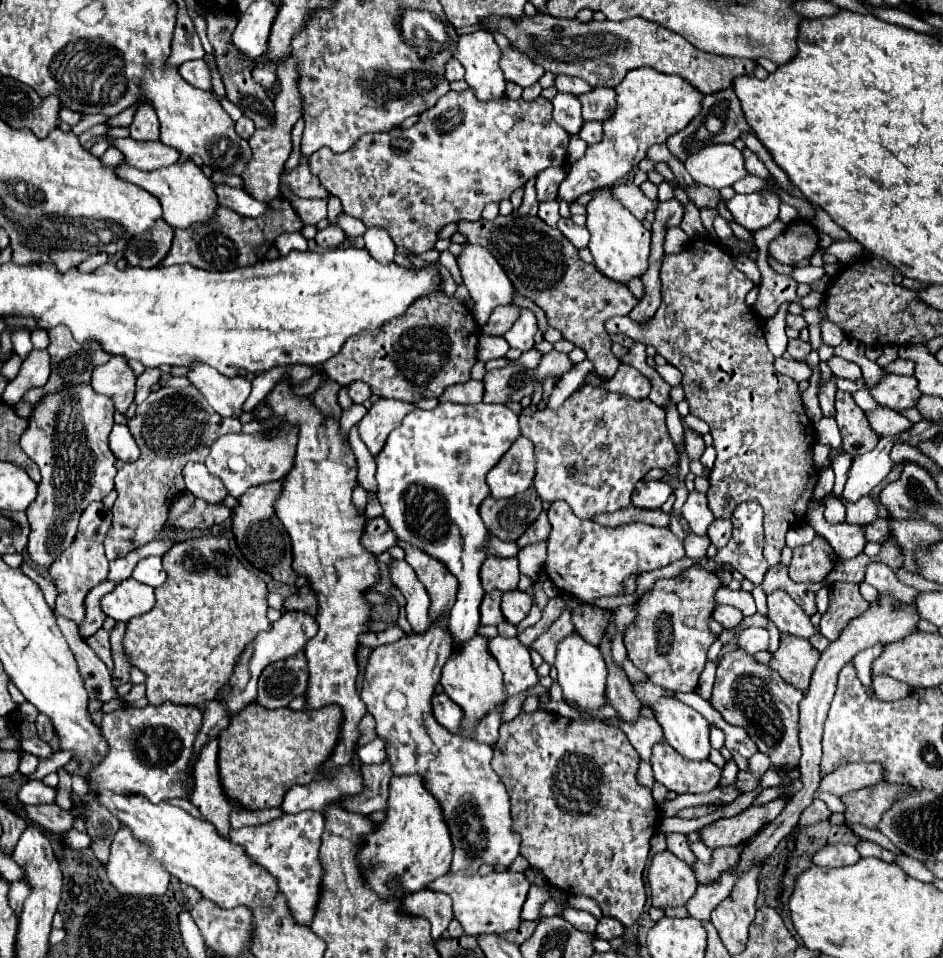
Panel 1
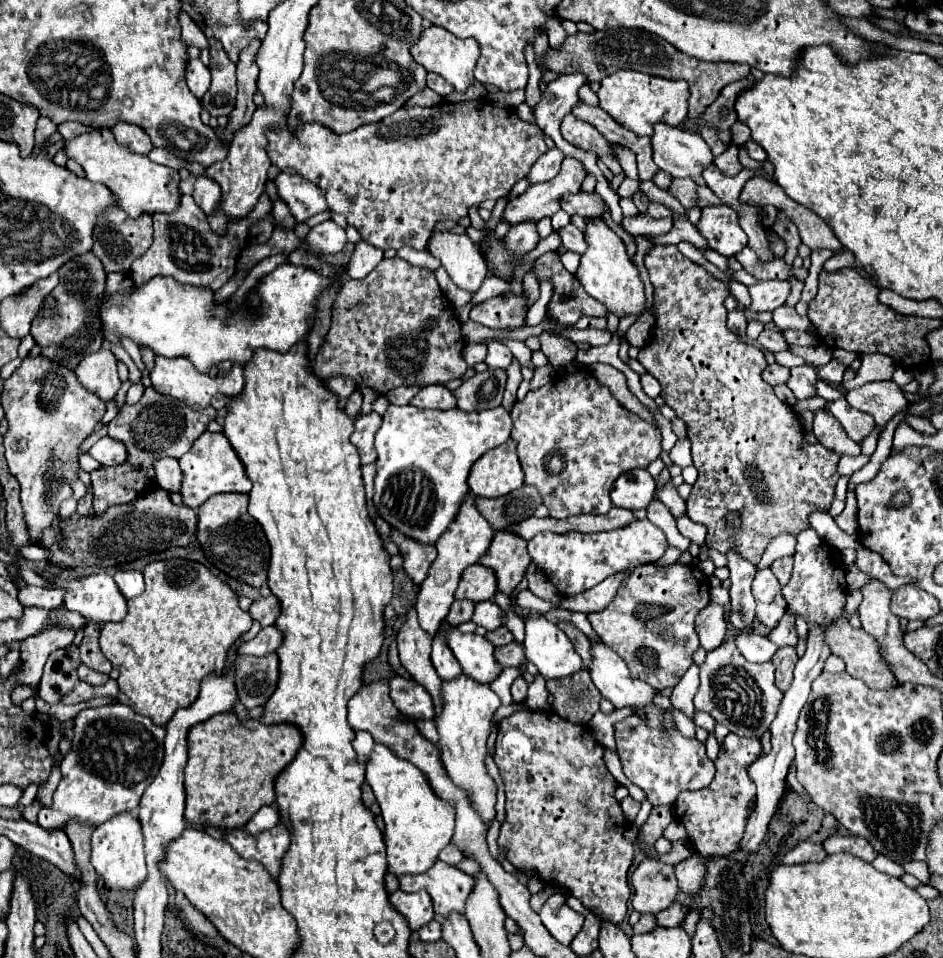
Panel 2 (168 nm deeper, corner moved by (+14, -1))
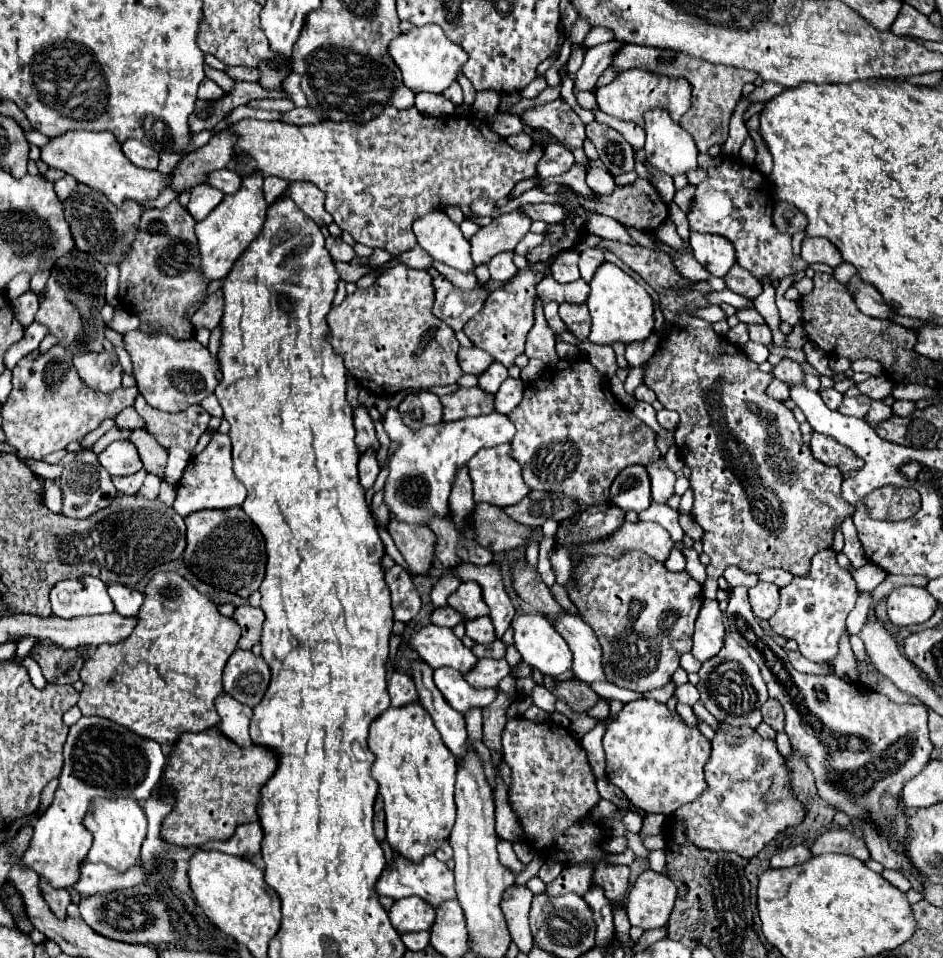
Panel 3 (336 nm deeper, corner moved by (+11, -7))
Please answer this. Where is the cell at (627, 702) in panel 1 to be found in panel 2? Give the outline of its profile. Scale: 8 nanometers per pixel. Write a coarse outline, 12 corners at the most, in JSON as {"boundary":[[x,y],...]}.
{"boundary":[[558,624],[572,640],[576,652],[590,668],[592,642],[572,624]]}

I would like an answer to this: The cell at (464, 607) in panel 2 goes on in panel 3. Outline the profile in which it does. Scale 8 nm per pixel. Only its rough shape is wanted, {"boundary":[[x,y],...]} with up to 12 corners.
{"boundary":[[451,606],[435,608],[431,622],[453,628],[461,622],[461,614]]}

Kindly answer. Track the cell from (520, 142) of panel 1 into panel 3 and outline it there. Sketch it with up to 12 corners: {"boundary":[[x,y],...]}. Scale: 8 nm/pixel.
{"boundary":[[415,106],[243,118],[239,176],[311,182],[395,258],[415,218],[503,200],[543,148]]}

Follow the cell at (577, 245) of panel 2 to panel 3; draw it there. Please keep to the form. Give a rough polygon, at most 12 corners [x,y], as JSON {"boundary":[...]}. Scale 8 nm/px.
{"boundary":[[597,248],[581,252],[579,270],[585,282],[591,282],[597,266],[605,262]]}

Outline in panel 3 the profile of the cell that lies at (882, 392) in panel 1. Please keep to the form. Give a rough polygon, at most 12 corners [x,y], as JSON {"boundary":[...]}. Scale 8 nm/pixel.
{"boundary":[[843,396],[837,412],[865,418],[869,398]]}

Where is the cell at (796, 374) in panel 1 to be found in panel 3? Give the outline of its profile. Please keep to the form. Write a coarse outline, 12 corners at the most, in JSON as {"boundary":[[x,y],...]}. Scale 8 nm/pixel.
{"boundary":[[773,378],[767,396],[777,402],[789,400],[789,388]]}

